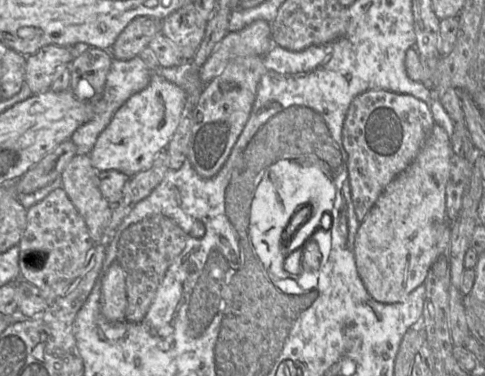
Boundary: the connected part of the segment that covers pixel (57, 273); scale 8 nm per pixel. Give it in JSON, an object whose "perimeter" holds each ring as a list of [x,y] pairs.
{"perimeter":[[[62,188],[27,209],[27,225],[18,244],[20,280],[36,286],[49,302],[66,294],[76,283],[95,243],[81,217]]]}

